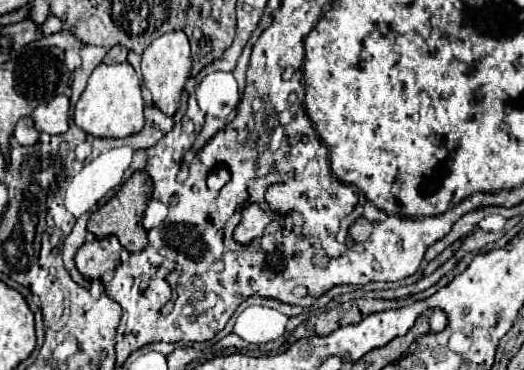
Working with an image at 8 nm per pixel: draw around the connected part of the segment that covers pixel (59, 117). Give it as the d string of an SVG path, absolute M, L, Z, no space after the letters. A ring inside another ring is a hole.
M56 95L50 103L38 105L32 113L38 131L48 135L60 135L68 131L68 97Z

